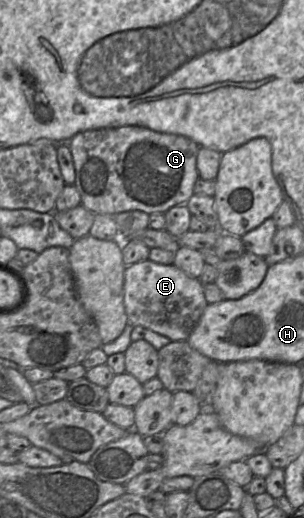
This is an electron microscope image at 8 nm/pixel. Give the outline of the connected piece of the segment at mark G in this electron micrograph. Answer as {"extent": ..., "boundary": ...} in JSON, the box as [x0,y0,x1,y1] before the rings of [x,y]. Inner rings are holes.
{"extent":[68,126,200,215],"boundary":[[[123,126],[79,132],[68,143],[81,205],[95,215],[130,210],[165,213],[173,206],[185,205],[194,194],[200,146],[186,136]]]}

